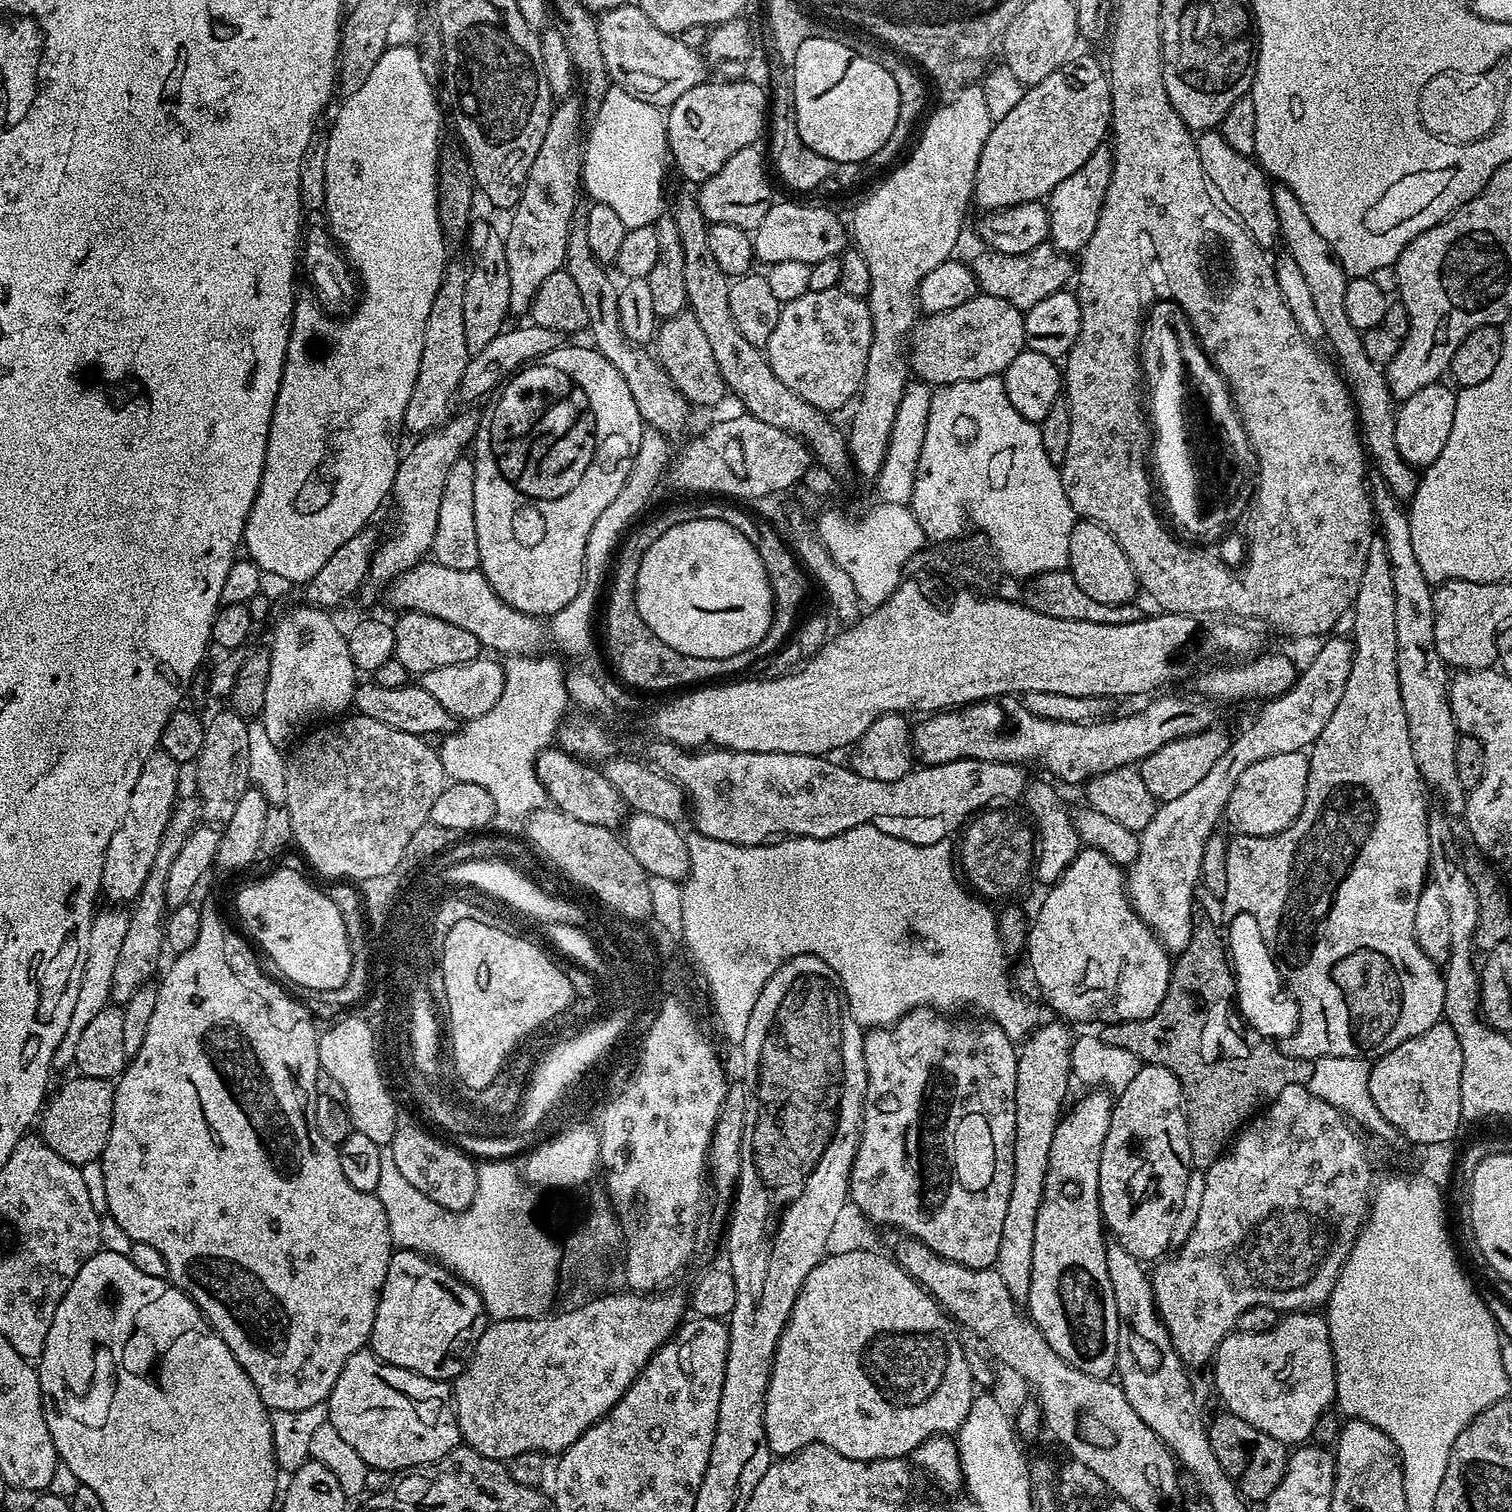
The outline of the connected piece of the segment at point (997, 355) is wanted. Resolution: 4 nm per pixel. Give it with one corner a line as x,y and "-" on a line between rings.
978,294
970,298
970,302
962,302
962,306
954,306
954,310
942,310
917,319
916,326
910,333
906,355
911,371
915,375
917,372
920,375
917,377
923,383
929,386
943,386
963,380
1000,376
1008,369
1010,362
1014,362
1014,358
1018,358
1018,354
1025,351
1025,348
1024,312
1010,306
1010,302
1002,298

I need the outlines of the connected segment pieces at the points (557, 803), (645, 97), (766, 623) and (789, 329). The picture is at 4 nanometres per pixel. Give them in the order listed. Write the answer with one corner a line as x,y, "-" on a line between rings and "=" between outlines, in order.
549,746
538,754
536,773
546,790
551,807
566,813
570,818
578,818
578,822
590,822
590,826
613,830
619,829
625,823
624,800
599,767
579,760
577,756
570,755
559,746
=
626,2
622,7
601,13
596,29
609,81
648,105
669,108
686,90
709,79
705,57
683,45
677,35
659,30
638,4
=
701,518
670,526
642,554
636,575
636,609
652,633
662,638
666,646
678,650
678,654
721,660
751,652
766,638
773,614
772,587
751,535
743,536
724,520
=
840,287
807,292
802,294
802,298
794,298
781,307
778,326
774,326
774,334
770,334
766,345
768,365
774,370
778,382
790,386
790,390
794,390
798,398
802,398
810,406
832,414
835,413
835,408
842,407
848,399
851,401
859,393
866,374
866,358
870,354
873,334
874,326
865,297
846,294

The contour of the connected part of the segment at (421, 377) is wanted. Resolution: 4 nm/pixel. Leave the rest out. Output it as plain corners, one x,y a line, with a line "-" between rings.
456,258
449,259
444,267
438,294
434,294
434,306
430,306
430,318
426,318
426,330
422,338
422,362
418,366
418,378
410,394
410,402
404,411
404,428
423,434
432,432
447,422
453,415
452,399
457,399
462,374
468,365
470,355
466,346
466,326
462,323
462,302
464,287
468,281
469,269

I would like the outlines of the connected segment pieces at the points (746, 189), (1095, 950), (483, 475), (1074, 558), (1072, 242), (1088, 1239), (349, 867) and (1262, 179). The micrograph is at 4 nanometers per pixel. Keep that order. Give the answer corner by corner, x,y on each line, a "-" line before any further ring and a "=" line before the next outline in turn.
752,145
738,150
717,174
697,187
696,201
709,223
736,225
749,232
761,224
769,206
774,203
774,196
766,174
768,166
765,153
758,149
757,145
=
1081,847
1080,853
1070,862
1070,866
1064,871
1060,879
1047,889
1044,901
1036,912
1036,920
1031,921
1028,930
1028,942
1026,945
1026,957
1028,964
1032,967
1032,976
1044,995
1044,1000
1057,1012
1059,1019
1064,1022
1077,1020
1080,1024
1092,1024
1097,1020
1100,1026
1118,1024
1122,1020
1145,1020
1150,1018
1162,1006
1162,998
1166,998
1166,990
1170,986
1170,974
1172,973
1173,957
1165,950
1160,939
1155,936
1149,928
1144,925
1142,918
1133,910
1132,904
1128,901
1126,891
1126,876
1121,865
1115,864
1102,850
=
561,346
550,350
550,354
543,356
515,373
499,389
495,397
496,405
488,416
488,421
481,423
476,430
474,449
476,456
472,460
474,466
474,526
478,526
478,558
480,559
479,571
484,573
486,582
506,602
506,606
514,606
514,610
522,610
522,614
530,614
537,618
551,618
576,594
580,584
584,581
583,558
586,554
587,535
598,519
598,514
609,506
617,497
627,475
630,474
631,463
638,453
642,432
646,427
644,419
638,414
638,406
634,406
634,394
630,394
630,386
626,386
626,378
610,366
608,359
595,347
567,348
=
1077,519
1074,530
1070,530
1070,558
1067,571
1072,573
1078,587
1089,598
1094,598
1094,602
1130,604
1137,599
1136,575
1126,554
1122,554
1122,546
1118,546
1115,538
1102,525
1092,520
=
1103,143
1088,161
1070,174
1070,178
1054,186
1046,198
1046,207
1050,243
1056,251
1065,254
1083,252
1086,242
1090,242
1090,234
1094,234
1094,226
1098,226
1098,214
1102,214
1102,202
1106,198
1106,186
1110,186
1111,173
1112,150
1107,143
=
1088,1090
1073,1108
1071,1105
1061,1115
1060,1124
1054,1130
1042,1206
1038,1206
1038,1223
1034,1225
1034,1274
1026,1305
1027,1315
1042,1338
1050,1342
1050,1350
1054,1350
1058,1358
1082,1370
1082,1374
1105,1378
1111,1377
1116,1370
1118,1310
1114,1306
1114,1290
1110,1290
1110,1274
1106,1274
1106,1229
1100,1214
1098,1166
1113,1103
1113,1097
1107,1091
=
348,714
335,722
328,722
323,726
313,727
295,745
297,748
292,753
287,753
285,774
288,798
286,807
290,814
290,822
294,822
294,844
295,847
298,846
304,851
305,858
322,875
332,876
328,878
347,878
352,882
365,882
369,877
383,876
387,872
387,867
393,866
393,864
396,864
396,860
399,860
401,848
410,844
410,838
414,836
418,826
429,823
430,809
434,806
434,801
438,799
438,794
442,794
446,777
442,770
439,751
433,745
431,748
427,743
431,744
425,737
406,734
406,730
394,730
394,726
386,726
386,722
378,722
378,718
366,718
359,714
=
1218,130
1201,132
1196,136
1198,162
1202,162
1202,170
1206,174
1209,184
1212,185
1215,195
1222,201
1241,224
1260,244
1260,247
1271,249
1272,243
1280,240
1278,214
1274,210
1272,184
1263,168
1252,156
1243,156
1222,138

